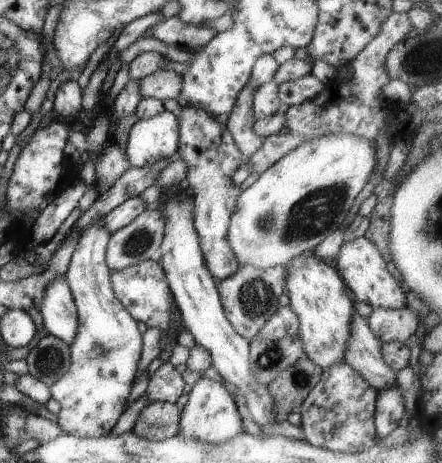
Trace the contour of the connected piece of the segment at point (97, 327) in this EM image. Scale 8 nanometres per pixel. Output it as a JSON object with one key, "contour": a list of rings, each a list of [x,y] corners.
{"contour":[[[97,218],[87,228],[84,228],[76,240],[73,254],[67,270],[64,272],[66,283],[70,288],[74,303],[76,304],[77,334],[69,344],[70,361],[67,372],[50,384],[50,398],[60,404],[56,423],[67,435],[79,438],[95,438],[107,435],[116,424],[119,415],[129,394],[129,390],[136,378],[137,361],[142,347],[142,335],[135,325],[136,320],[123,308],[123,305],[114,295],[110,268],[105,262],[106,244],[110,232],[105,228],[102,218]]]}

